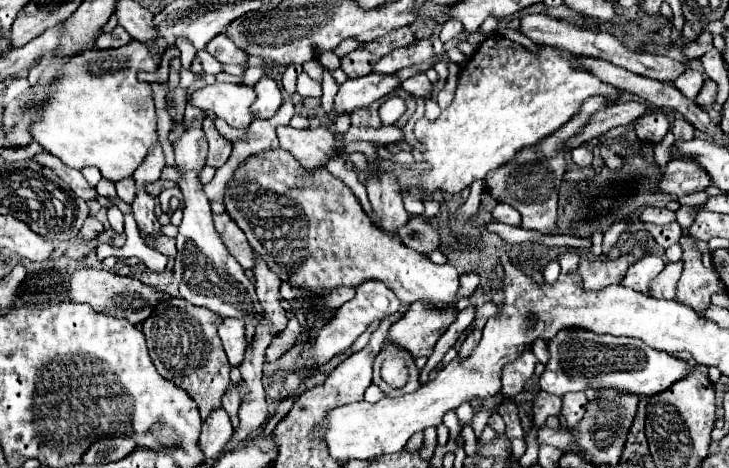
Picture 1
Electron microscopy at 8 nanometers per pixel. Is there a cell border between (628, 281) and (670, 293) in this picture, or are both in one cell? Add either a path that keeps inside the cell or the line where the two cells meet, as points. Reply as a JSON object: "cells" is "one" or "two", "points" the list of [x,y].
{"cells":"two","points":[[649,294],[650,283],[664,270],[666,261]]}

